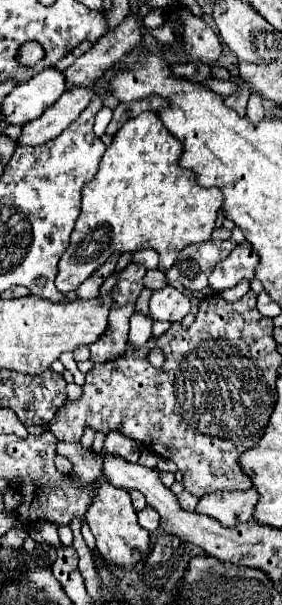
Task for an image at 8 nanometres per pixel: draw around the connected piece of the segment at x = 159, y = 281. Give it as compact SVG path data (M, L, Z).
M150 269L150 271L144 275L144 287L152 289L152 291L162 289L166 283L168 283L168 281L166 281L166 275L164 275L162 271L158 271L158 269Z

